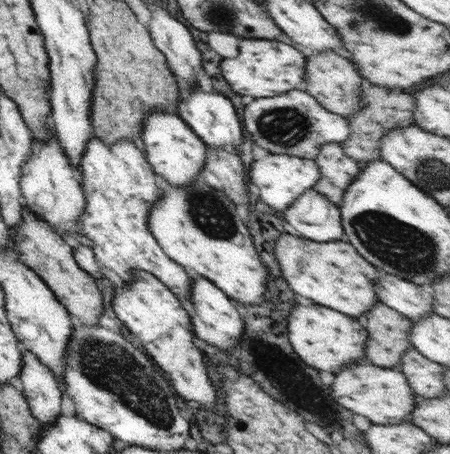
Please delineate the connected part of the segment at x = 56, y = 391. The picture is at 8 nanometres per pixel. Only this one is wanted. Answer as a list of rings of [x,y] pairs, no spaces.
[[[23,350],[23,368],[17,385],[24,394],[33,417],[40,423],[51,424],[62,415],[63,390],[53,372],[29,350]]]

